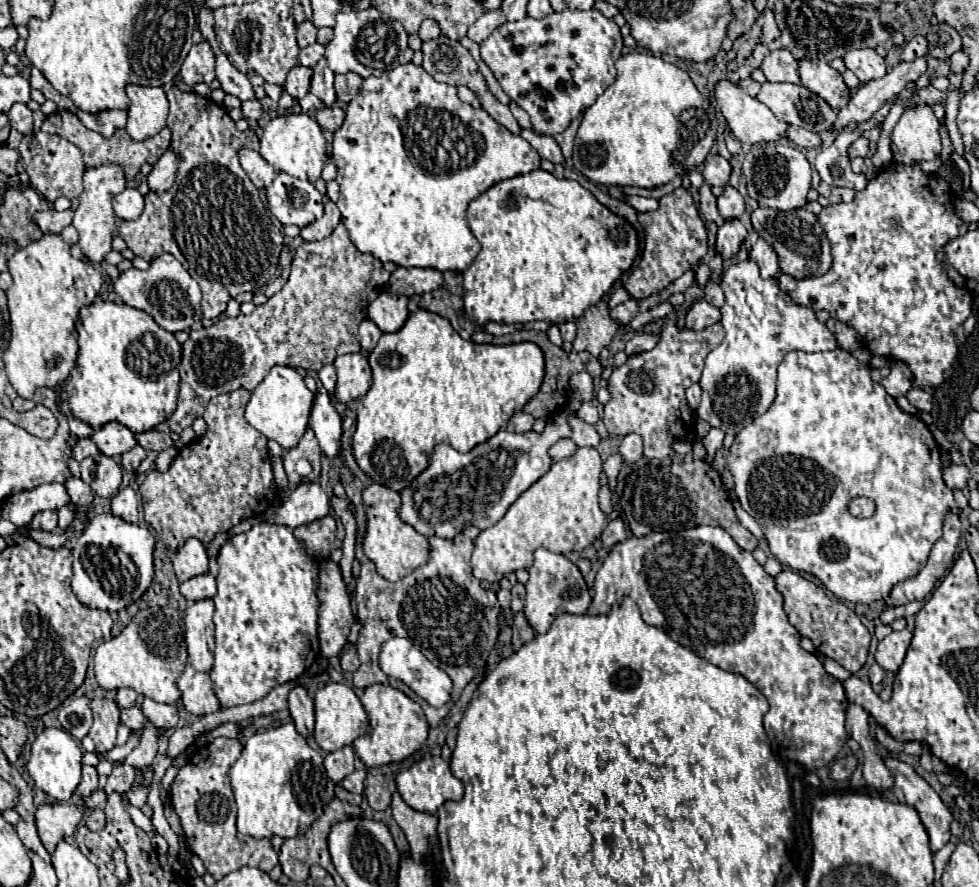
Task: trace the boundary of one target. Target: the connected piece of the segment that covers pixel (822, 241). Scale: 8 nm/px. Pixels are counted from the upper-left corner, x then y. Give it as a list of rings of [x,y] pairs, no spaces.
[[[757,208],[751,214],[751,224],[757,234],[773,246],[783,272],[793,274],[795,278],[805,278],[809,274],[825,274],[825,270],[829,270],[833,262],[829,240],[825,238],[825,232],[821,230],[815,214],[807,212],[805,208],[787,212],[775,208]]]

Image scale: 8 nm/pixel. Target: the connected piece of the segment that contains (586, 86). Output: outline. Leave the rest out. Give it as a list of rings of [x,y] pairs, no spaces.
[[[563,10],[545,18],[525,16],[519,22],[505,22],[497,26],[491,36],[481,42],[481,60],[489,66],[503,92],[519,104],[531,118],[533,132],[539,136],[555,136],[567,130],[573,118],[581,116],[597,96],[615,82],[615,62],[623,52],[623,38],[619,26],[605,18],[599,10]]]

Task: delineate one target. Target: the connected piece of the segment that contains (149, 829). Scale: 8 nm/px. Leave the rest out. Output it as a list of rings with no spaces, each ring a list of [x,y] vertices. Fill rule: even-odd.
[[[125,798],[125,806],[127,806],[127,812],[131,814],[131,818],[133,818],[133,822],[139,826],[139,828],[143,828],[147,834],[153,834],[155,832],[155,828],[153,828],[153,824],[151,824],[151,818],[147,818],[139,808],[135,808],[135,806],[131,806],[129,802],[127,802],[127,798]]]

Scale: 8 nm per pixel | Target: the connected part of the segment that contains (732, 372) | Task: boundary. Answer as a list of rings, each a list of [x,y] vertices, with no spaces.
[[[751,258],[733,264],[723,274],[721,288],[725,292],[725,304],[721,308],[725,340],[705,358],[699,380],[703,398],[697,416],[713,428],[721,428],[725,434],[735,436],[773,404],[777,366],[787,352],[827,352],[835,350],[837,342],[827,326],[815,318],[813,310],[797,306],[781,294],[777,278],[763,280],[759,276],[759,266]]]

